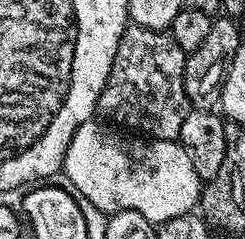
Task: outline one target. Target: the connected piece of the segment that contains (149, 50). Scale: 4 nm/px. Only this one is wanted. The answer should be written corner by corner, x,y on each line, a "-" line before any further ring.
128,26
117,45
111,72
97,104
98,114
103,114
102,118
116,128
128,127
131,133
178,140
181,121
185,121
189,110
183,88
187,56
188,52
183,51
170,34
151,31
148,27

